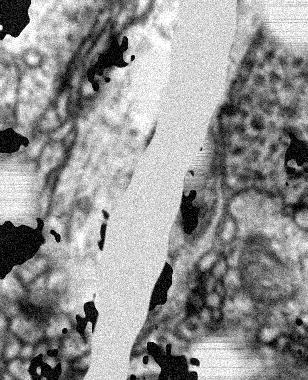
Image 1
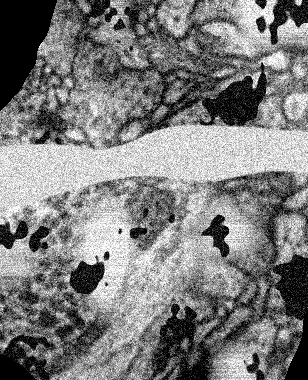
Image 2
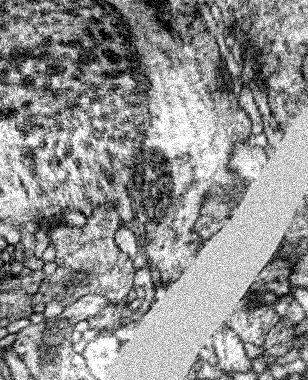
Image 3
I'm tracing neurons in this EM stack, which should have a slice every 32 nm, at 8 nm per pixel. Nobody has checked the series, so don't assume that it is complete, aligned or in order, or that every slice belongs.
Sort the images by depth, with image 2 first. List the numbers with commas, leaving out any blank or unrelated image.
2, 3, 1

